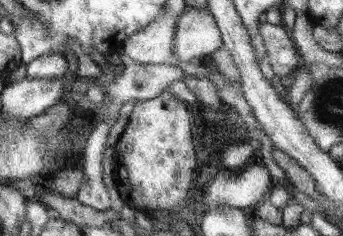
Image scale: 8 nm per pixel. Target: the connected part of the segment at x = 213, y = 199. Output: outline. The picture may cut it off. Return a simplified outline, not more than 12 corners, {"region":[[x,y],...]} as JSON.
{"region":[[266,166],[220,170],[204,208],[255,206],[275,179]]}

